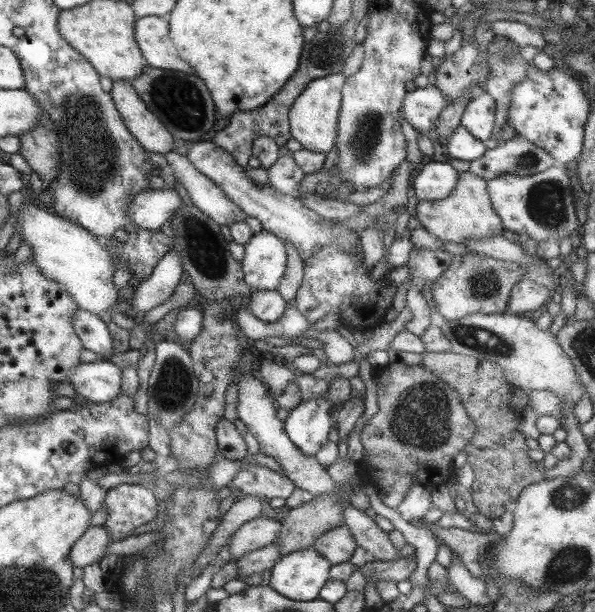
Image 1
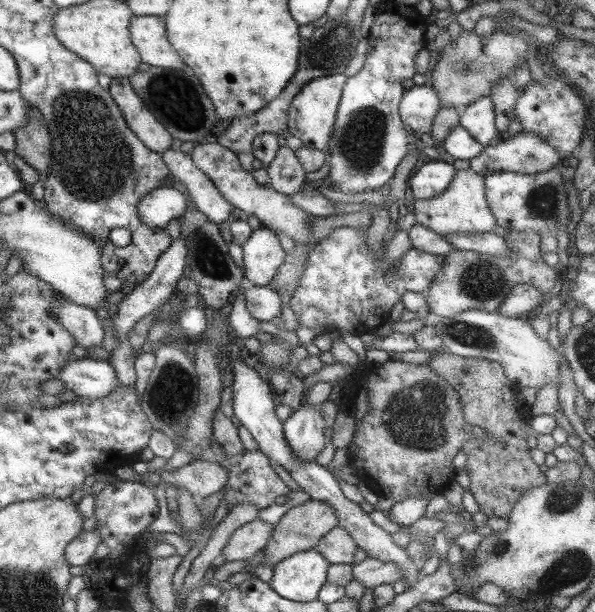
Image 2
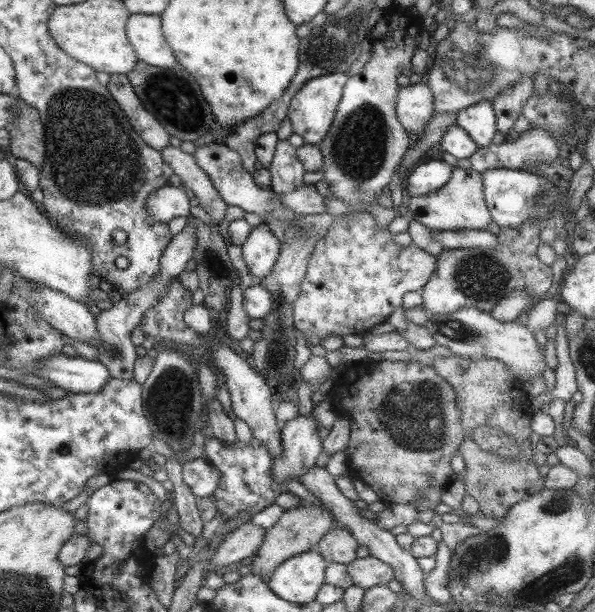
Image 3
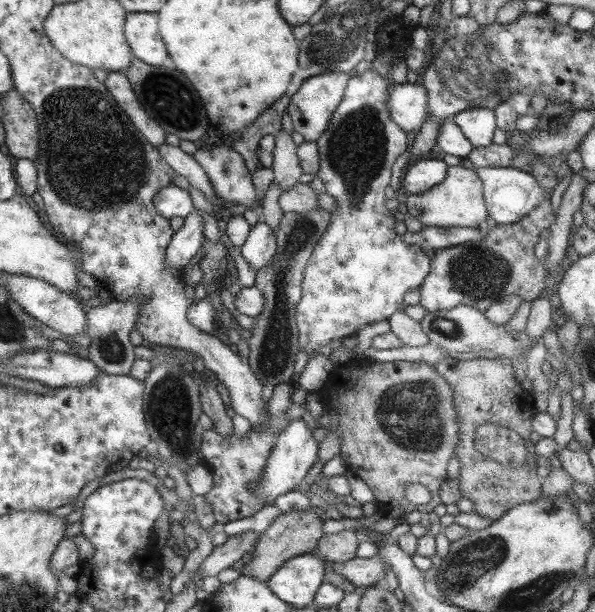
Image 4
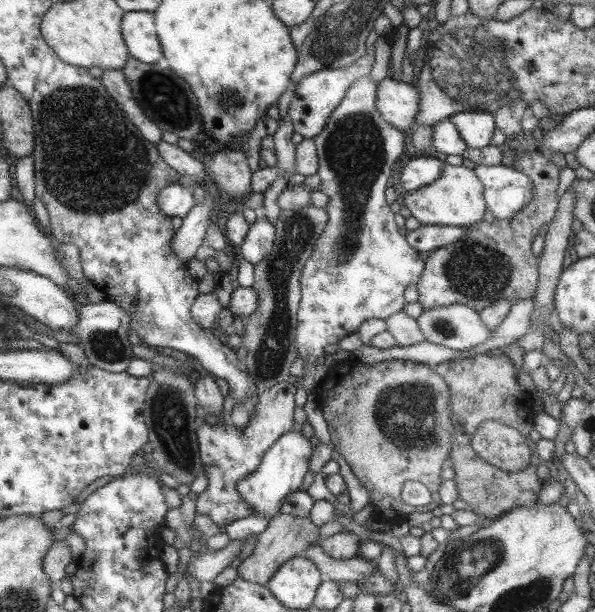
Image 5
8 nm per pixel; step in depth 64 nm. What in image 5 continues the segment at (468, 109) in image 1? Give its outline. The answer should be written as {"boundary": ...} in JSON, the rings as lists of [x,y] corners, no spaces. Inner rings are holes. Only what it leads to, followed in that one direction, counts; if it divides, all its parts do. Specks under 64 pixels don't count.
{"boundary":[[[461,111],[451,115],[449,119],[467,149],[479,150],[487,146],[493,129],[496,128],[492,113],[487,112]]]}

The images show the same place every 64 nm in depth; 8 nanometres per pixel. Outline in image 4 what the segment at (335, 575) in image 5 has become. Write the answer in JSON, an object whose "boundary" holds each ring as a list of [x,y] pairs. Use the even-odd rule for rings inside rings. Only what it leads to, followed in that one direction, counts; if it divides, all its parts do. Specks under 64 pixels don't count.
{"boundary":[[[316,548],[311,549],[308,553],[315,558],[321,558],[321,565],[323,565],[324,570],[335,571],[337,575],[347,579],[355,588],[360,590],[372,586],[373,583],[384,583],[385,569],[377,557],[354,557],[347,562],[335,563],[321,557]]]}

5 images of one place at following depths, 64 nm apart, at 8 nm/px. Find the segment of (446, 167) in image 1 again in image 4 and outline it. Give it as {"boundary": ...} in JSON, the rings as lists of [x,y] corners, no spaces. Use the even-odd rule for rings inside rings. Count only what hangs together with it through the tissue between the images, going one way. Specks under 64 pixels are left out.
{"boundary":[[[417,159],[405,171],[403,190],[407,194],[419,194],[435,186],[444,177],[446,166],[438,159]]]}

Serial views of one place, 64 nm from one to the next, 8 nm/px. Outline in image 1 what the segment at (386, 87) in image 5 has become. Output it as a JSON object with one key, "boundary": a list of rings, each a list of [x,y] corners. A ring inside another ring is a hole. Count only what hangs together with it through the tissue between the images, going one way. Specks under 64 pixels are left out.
{"boundary":[[[435,86],[415,88],[405,94],[400,116],[411,124],[417,133],[429,135],[445,104],[446,100]]]}

